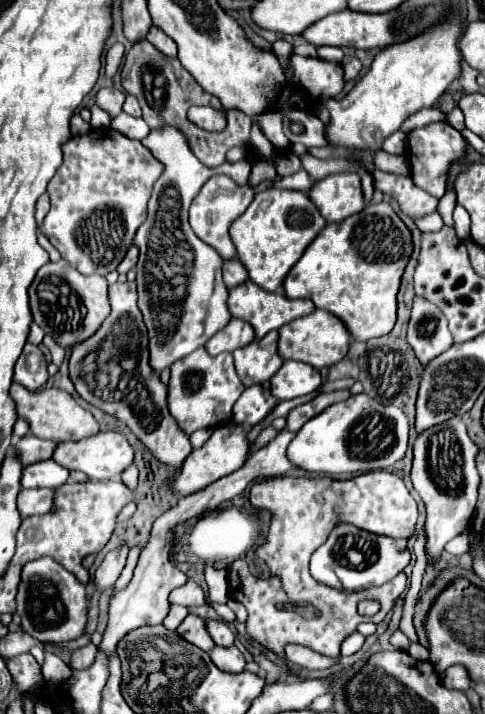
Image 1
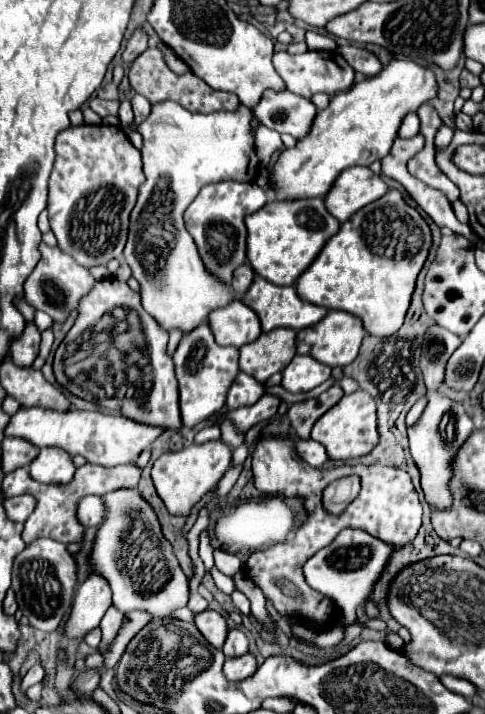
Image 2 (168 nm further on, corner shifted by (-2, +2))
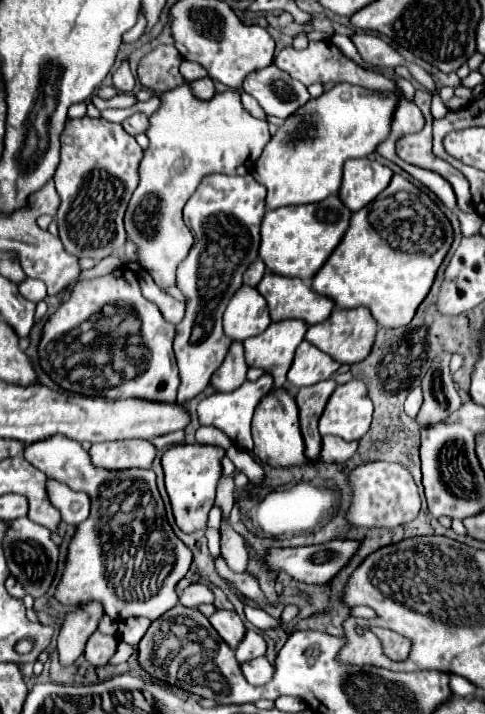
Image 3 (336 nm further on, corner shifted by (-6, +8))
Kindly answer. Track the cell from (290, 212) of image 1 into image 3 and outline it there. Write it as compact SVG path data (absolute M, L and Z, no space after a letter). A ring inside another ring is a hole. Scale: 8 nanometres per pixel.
M329 196L315 204L281 206L275 210L267 210L261 222L259 258L273 274L311 280L315 272L323 266L323 262L329 258L333 248L341 242L349 226L349 218L351 212L345 208L339 196Z

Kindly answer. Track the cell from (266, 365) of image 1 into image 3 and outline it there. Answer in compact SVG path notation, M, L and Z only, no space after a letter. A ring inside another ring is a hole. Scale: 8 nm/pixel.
M303 320L273 322L269 328L243 342L245 360L251 368L263 368L273 376L274 389L285 386L287 370L291 368L293 354L303 342L307 324Z

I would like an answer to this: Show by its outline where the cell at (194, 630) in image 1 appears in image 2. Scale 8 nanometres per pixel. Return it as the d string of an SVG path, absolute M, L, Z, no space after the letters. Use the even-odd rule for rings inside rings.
M205 610L201 614L195 616L195 624L199 628L199 632L215 646L215 648L221 648L227 634L229 634L229 626L227 626L227 620L215 612L215 610Z

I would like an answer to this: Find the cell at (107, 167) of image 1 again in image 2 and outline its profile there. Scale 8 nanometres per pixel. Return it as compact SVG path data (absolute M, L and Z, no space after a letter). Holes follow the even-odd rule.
M69 126L55 140L55 168L49 180L49 222L51 230L59 242L59 248L71 254L81 266L91 268L107 264L113 258L119 258L127 240L129 212L137 202L137 188L145 182L141 152L129 142L125 132L117 126Z

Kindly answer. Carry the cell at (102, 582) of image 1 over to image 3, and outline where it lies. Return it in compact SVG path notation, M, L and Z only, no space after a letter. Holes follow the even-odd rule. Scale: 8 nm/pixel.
M89 600L89 604L79 604L77 610L69 612L63 618L63 626L57 636L61 664L73 664L83 654L87 638L97 630L103 614L103 604L99 604L97 600Z

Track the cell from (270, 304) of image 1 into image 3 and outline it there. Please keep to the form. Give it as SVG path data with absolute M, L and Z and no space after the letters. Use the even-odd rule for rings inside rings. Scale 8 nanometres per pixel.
M267 272L257 284L257 290L267 300L273 322L299 318L307 324L319 324L329 318L335 306L331 298L319 296L301 278L285 278Z

